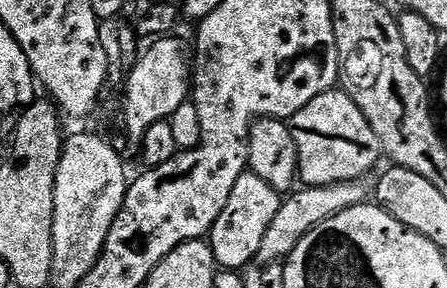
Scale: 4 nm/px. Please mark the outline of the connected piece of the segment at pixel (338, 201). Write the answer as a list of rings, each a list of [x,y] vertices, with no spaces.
[[[361,180],[343,181],[340,184],[305,186],[290,193],[280,202],[278,215],[274,215],[274,219],[262,239],[262,247],[258,247],[255,264],[265,267],[276,262],[283,262],[294,251],[294,247],[298,247],[298,243],[302,243],[304,236],[314,227],[318,227],[318,223],[322,223],[352,206],[363,204],[370,195],[369,186],[367,189],[364,184],[366,183]]]

